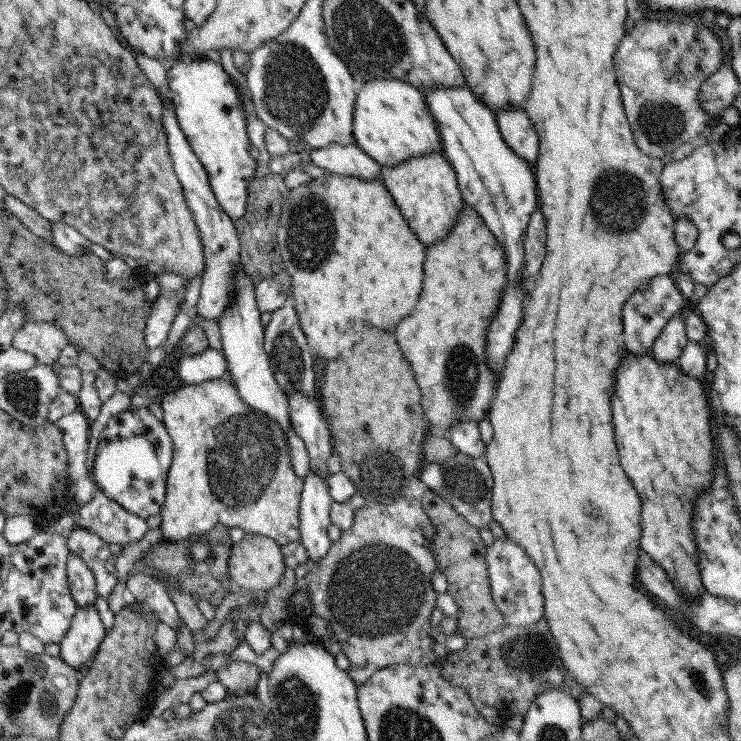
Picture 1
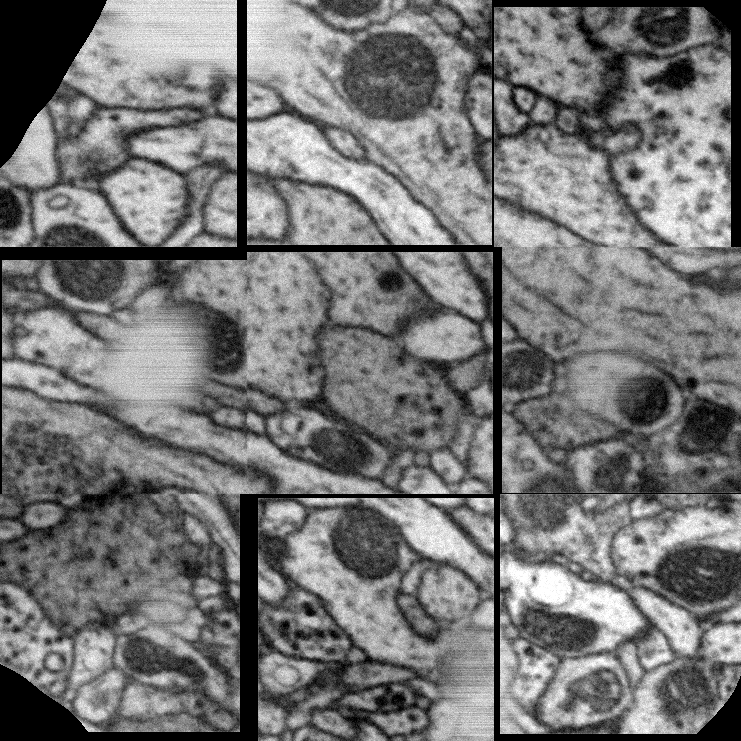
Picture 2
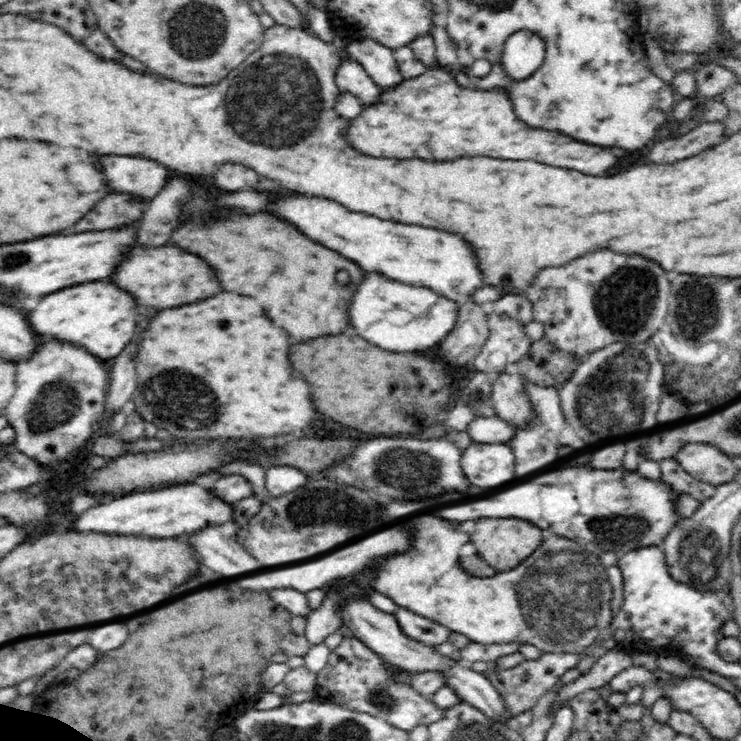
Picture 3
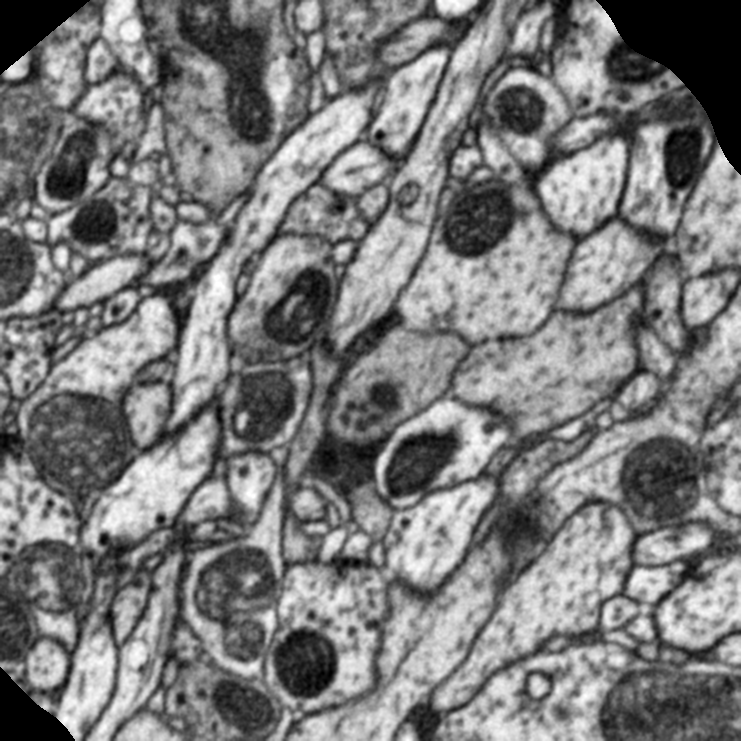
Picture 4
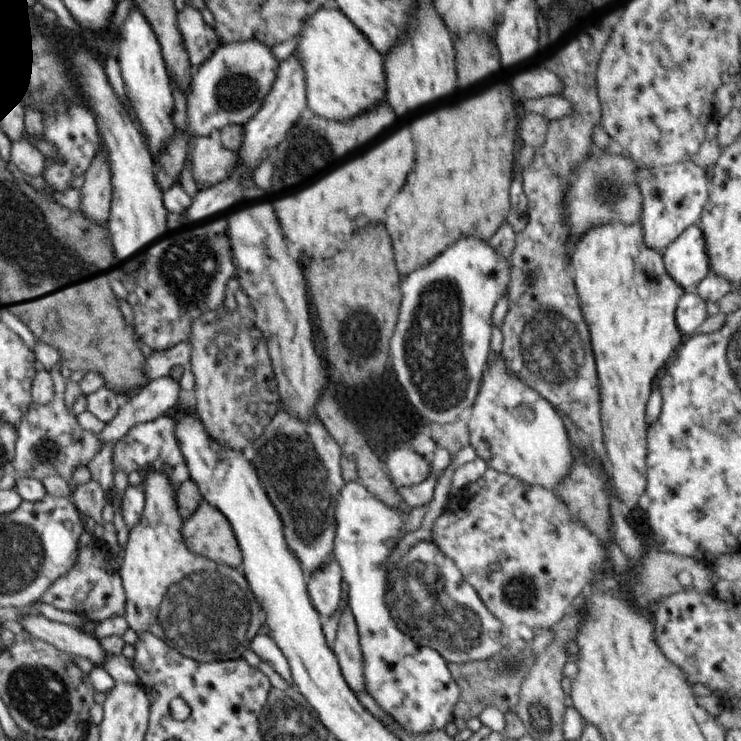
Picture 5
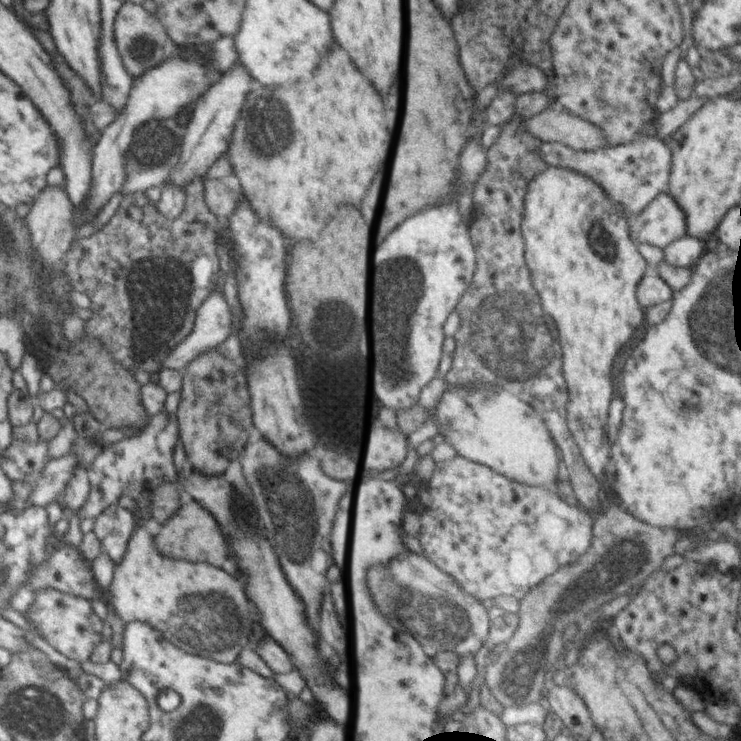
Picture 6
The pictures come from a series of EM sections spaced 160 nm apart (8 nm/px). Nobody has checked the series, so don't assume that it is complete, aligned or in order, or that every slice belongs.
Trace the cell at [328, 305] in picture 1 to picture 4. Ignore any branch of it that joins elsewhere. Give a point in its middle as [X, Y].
[504, 286]

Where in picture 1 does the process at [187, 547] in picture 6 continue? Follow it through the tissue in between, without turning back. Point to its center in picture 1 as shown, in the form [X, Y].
[257, 563]

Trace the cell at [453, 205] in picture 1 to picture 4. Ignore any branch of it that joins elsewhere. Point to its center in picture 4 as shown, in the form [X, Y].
[612, 261]

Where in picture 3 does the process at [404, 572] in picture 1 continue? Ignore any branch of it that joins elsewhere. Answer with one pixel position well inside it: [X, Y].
[511, 403]

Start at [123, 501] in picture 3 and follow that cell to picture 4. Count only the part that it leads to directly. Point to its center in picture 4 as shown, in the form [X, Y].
[411, 88]

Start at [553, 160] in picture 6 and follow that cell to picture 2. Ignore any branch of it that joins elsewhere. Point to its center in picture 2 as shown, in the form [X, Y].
[483, 101]

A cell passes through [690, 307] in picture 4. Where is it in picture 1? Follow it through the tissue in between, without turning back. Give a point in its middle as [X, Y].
[516, 128]

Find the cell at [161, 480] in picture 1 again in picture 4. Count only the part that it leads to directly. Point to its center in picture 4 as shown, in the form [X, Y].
[116, 309]

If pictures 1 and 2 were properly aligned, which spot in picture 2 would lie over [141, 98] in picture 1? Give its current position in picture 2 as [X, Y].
[16, 387]

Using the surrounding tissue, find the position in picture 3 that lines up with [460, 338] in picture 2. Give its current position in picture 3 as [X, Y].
[442, 307]

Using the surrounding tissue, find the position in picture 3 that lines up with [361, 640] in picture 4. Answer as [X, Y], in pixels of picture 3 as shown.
[574, 264]

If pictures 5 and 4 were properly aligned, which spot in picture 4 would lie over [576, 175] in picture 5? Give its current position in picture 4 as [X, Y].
[647, 440]

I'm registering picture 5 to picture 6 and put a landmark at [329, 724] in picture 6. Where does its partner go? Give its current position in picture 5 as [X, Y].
[318, 727]

